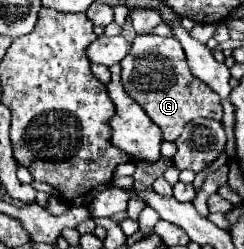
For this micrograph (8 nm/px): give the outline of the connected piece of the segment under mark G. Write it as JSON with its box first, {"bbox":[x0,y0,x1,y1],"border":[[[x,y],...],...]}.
{"bbox":[120,36,220,142],"border":[[[136,36],[132,42],[130,54],[120,62],[122,66],[122,86],[130,98],[134,98],[148,118],[162,130],[164,140],[174,142],[184,124],[194,118],[212,118],[220,120],[220,96],[212,92],[202,80],[192,76],[184,50],[176,38],[160,36]]]}

